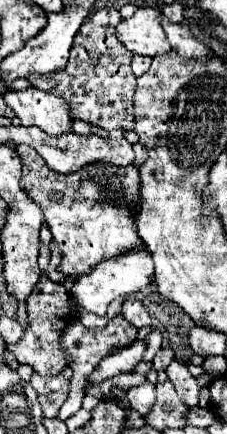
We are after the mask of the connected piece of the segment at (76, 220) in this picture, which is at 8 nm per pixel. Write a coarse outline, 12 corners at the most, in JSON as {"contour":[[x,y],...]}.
{"contour":[[17,145],[21,189],[61,249],[59,271],[91,273],[139,247],[125,201],[139,169],[53,173]]}

